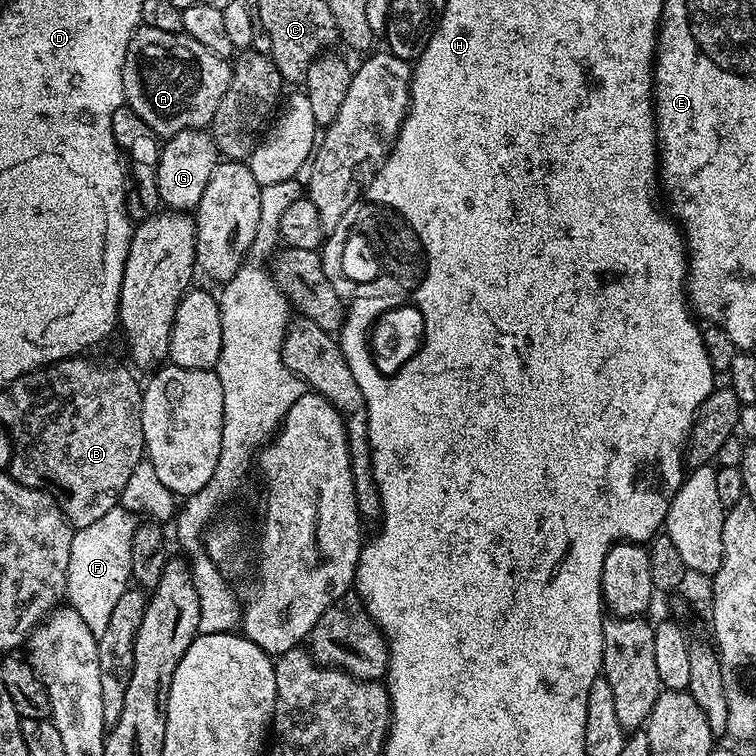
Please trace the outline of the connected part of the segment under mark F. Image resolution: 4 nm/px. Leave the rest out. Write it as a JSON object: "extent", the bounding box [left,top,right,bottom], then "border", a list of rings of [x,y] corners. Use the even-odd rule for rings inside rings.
{"extent":[66,506,137,638],"border":[[[117,506],[102,514],[98,522],[90,522],[90,526],[75,529],[72,533],[66,600],[70,607],[82,614],[82,622],[86,622],[97,638],[106,630],[118,598],[129,591],[132,580],[132,539],[137,523],[136,513]]]}

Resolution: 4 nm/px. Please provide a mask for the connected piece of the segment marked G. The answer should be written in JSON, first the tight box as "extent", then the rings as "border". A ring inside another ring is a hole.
{"extent":[156,128,222,213],"border":[[[191,128],[167,137],[163,141],[158,162],[156,185],[161,205],[173,212],[191,213],[199,206],[199,199],[206,191],[206,184],[222,157],[208,130]]]}

